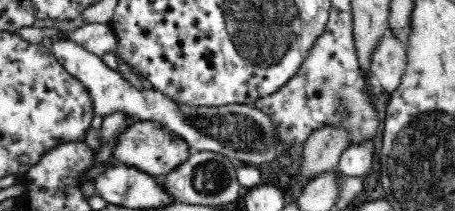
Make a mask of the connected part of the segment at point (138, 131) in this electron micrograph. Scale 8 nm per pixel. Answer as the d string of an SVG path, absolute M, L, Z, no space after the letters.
M153 120L136 121L125 127L118 136L112 150L112 158L129 167L135 167L149 175L164 175L183 164L191 153L191 148L176 134L163 128L162 124Z

